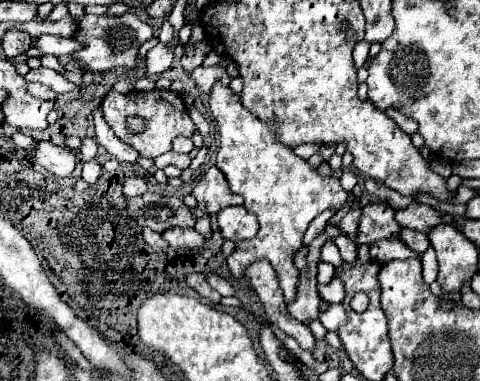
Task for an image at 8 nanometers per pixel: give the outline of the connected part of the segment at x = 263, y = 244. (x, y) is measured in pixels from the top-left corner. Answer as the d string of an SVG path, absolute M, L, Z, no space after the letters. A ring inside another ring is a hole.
M215 83L209 95L209 107L221 135L217 167L227 177L229 189L245 199L245 209L255 213L259 221L259 233L253 239L235 243L235 251L227 257L227 269L247 289L249 279L245 277L245 269L255 261L267 259L277 273L285 303L293 303L301 277L293 259L303 249L303 235L317 215L327 209L341 209L347 201L347 191L339 185L339 179L321 177L305 159L293 155L293 149L277 143L271 131L241 105L239 95L229 87Z

